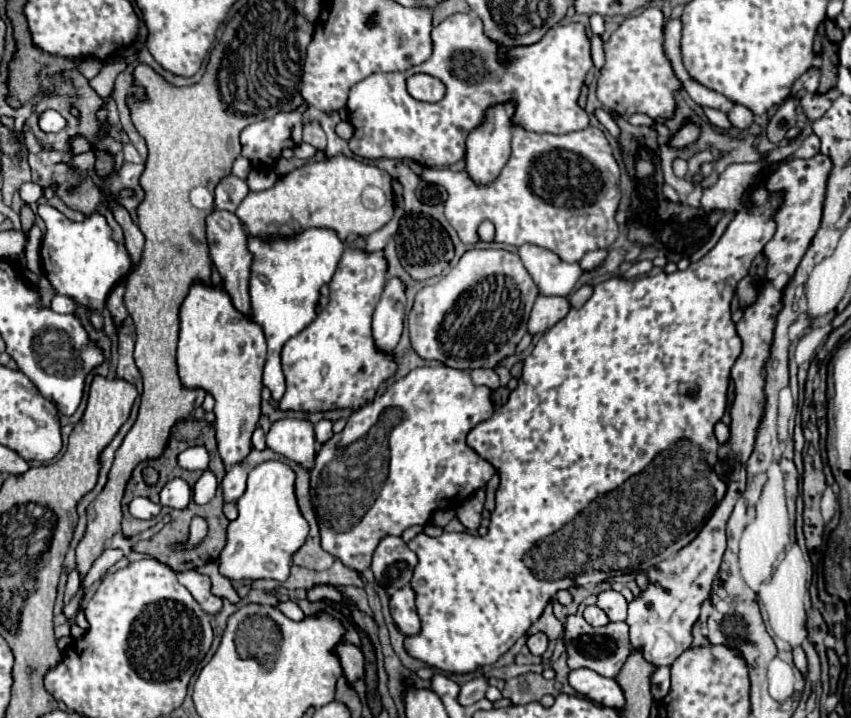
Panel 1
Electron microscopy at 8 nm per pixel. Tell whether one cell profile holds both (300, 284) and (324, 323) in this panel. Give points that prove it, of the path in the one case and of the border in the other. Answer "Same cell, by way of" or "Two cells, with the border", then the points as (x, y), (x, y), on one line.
Two cells, with the border (285, 393), (286, 378), (281, 364), (283, 346), (287, 340), (297, 336), (297, 334), (300, 334), (307, 328), (317, 318), (318, 313)

